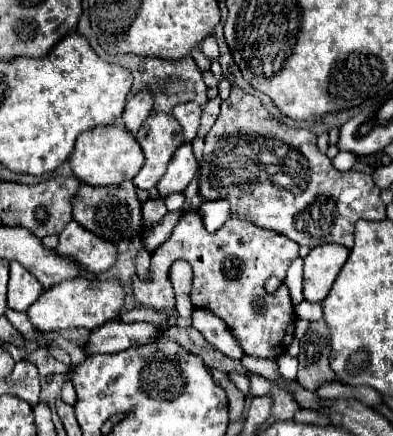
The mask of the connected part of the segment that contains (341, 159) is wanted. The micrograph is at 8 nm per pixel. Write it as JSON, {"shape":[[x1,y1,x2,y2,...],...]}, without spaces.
{"shape":[[340,151,340,153,332,159,332,165,334,165,338,171,350,171,354,163,356,163,356,157,354,157,350,151]]}

